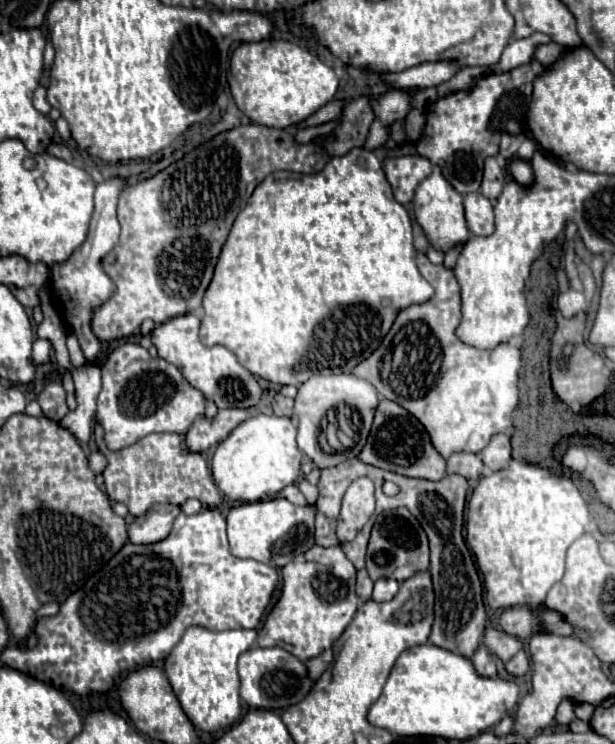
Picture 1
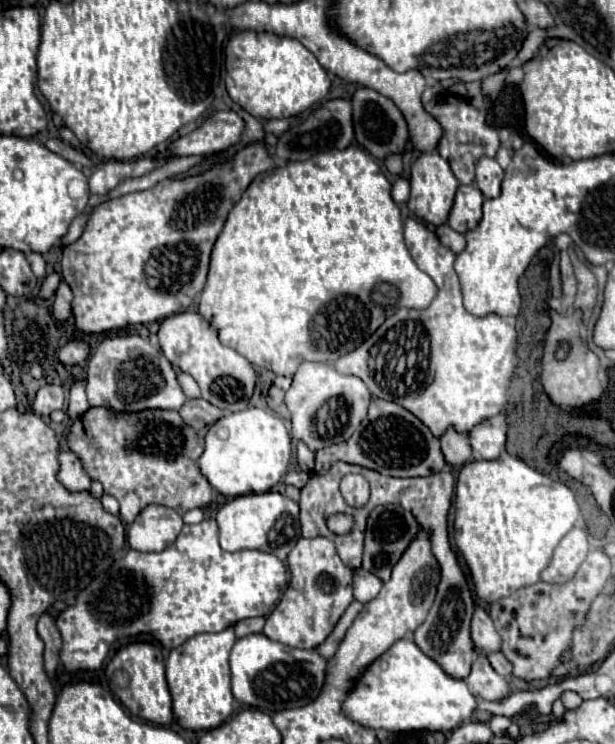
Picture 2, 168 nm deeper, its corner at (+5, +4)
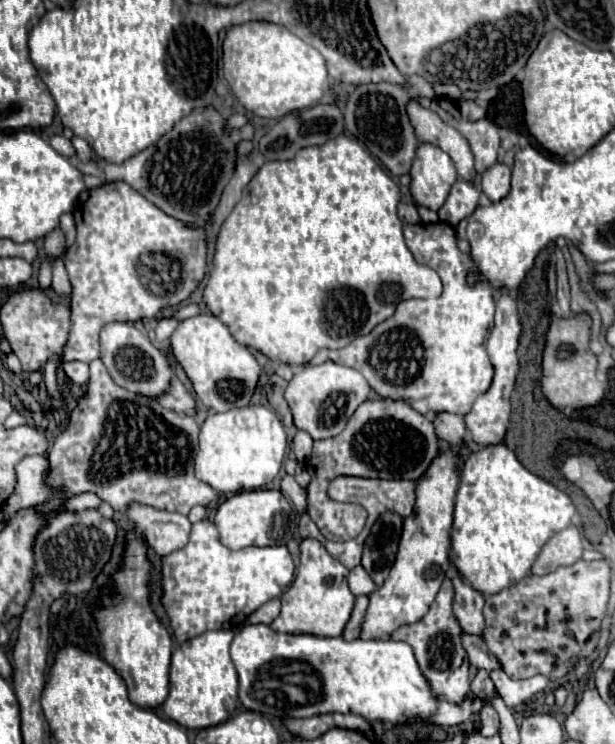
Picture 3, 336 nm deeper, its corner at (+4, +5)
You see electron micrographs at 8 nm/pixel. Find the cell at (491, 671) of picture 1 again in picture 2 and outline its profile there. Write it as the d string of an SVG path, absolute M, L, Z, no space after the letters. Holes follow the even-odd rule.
M478 655L472 663L472 671L466 677L466 683L470 687L470 691L478 697L478 699L490 699L490 701L500 701L504 697L508 697L508 683L504 677L500 677L486 655Z

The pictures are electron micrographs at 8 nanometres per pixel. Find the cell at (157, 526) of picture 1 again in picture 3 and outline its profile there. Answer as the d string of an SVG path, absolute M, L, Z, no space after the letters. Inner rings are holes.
M133 502L127 508L127 516L135 524L135 528L145 534L147 544L159 556L167 556L175 550L181 550L189 540L191 522L183 514L163 512Z

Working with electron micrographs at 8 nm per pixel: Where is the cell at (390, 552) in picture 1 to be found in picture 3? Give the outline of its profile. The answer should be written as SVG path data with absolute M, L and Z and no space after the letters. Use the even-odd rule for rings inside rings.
M385 512L373 524L371 534L365 542L363 568L369 572L369 576L373 578L373 582L377 586L381 586L385 582L385 578L389 576L389 570L395 562L401 524L403 524L401 516L397 516L393 512Z

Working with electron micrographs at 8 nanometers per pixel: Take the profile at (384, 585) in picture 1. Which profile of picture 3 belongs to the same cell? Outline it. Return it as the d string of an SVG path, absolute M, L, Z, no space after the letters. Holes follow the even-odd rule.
M355 566L351 572L349 572L349 590L355 594L355 596L361 596L361 594L371 594L375 590L375 584L371 580L371 576L363 570L363 566Z

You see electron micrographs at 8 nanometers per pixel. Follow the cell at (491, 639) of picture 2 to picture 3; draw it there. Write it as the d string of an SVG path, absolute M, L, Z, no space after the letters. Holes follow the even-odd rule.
M461 576L453 578L455 600L453 600L453 616L467 634L483 634L483 594L473 590Z

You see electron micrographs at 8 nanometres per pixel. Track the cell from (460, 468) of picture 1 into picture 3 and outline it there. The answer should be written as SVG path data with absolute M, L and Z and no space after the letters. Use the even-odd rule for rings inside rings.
M439 412L433 416L433 426L435 426L437 436L443 438L445 442L449 442L451 446L461 446L467 436L465 420L463 420L463 416L457 416L457 414Z

